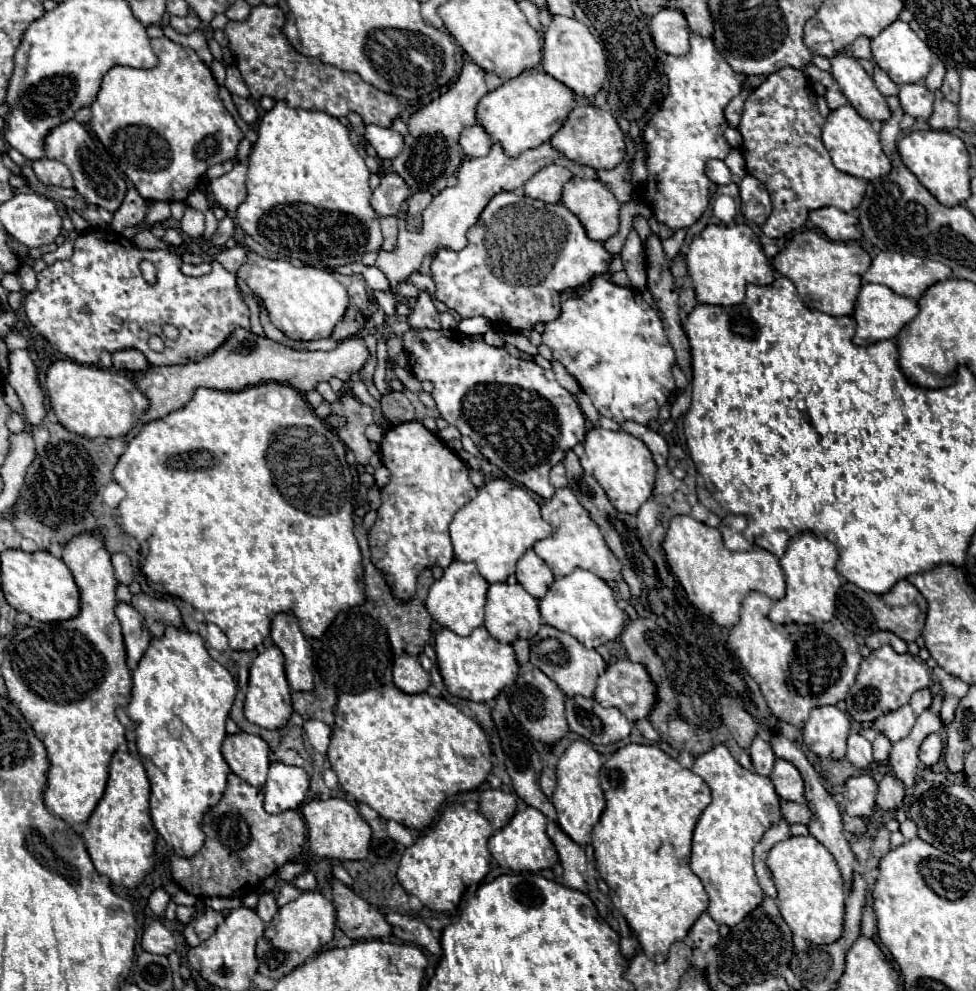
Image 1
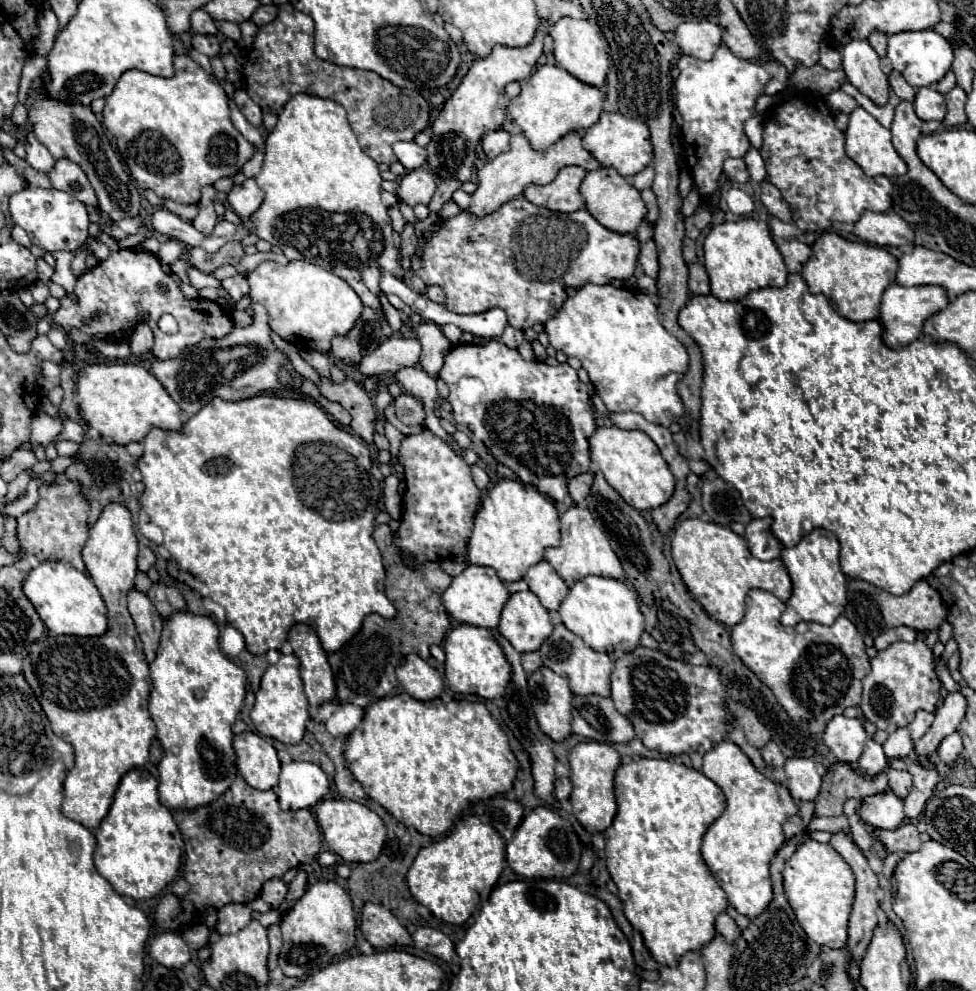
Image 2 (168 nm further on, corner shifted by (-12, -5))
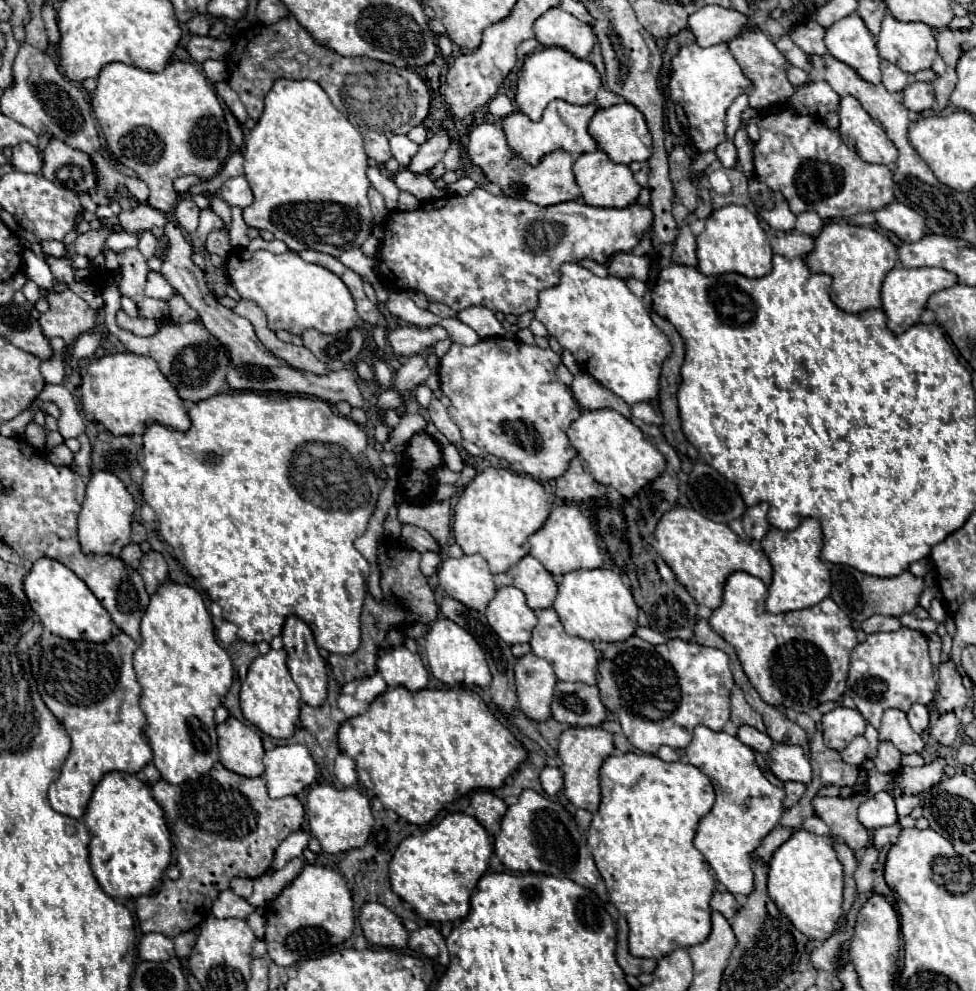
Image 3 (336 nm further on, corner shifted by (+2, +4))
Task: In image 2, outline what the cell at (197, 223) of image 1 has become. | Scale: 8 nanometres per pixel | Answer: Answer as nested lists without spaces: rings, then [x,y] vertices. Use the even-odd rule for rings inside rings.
[[[213,186],[203,188],[203,196],[201,196],[201,202],[199,202],[201,210],[199,210],[197,218],[193,220],[193,226],[205,236],[209,236],[213,232],[215,224],[217,224],[217,214],[213,210],[213,200],[215,200],[215,188]]]

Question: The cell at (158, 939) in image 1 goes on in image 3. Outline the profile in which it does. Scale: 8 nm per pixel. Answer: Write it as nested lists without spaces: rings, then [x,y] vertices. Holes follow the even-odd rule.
[[[147,933],[139,943],[139,957],[145,961],[169,961],[173,955],[173,941],[161,933]]]

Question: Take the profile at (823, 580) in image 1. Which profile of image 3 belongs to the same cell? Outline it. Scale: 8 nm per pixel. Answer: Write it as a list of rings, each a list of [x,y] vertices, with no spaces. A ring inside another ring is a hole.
[[[803,519],[801,525],[793,531],[781,531],[771,527],[769,533],[761,539],[761,549],[771,561],[773,583],[769,585],[767,611],[769,613],[787,613],[821,603],[829,595],[831,577],[825,563],[821,563],[819,553],[823,547],[823,533],[817,519]]]

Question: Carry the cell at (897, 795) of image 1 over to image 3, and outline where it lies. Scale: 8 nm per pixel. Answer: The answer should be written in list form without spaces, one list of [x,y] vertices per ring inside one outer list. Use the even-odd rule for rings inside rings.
[[[883,741],[879,745],[879,753],[873,759],[877,771],[897,771],[901,767],[901,753],[897,751],[897,747],[889,741]]]

